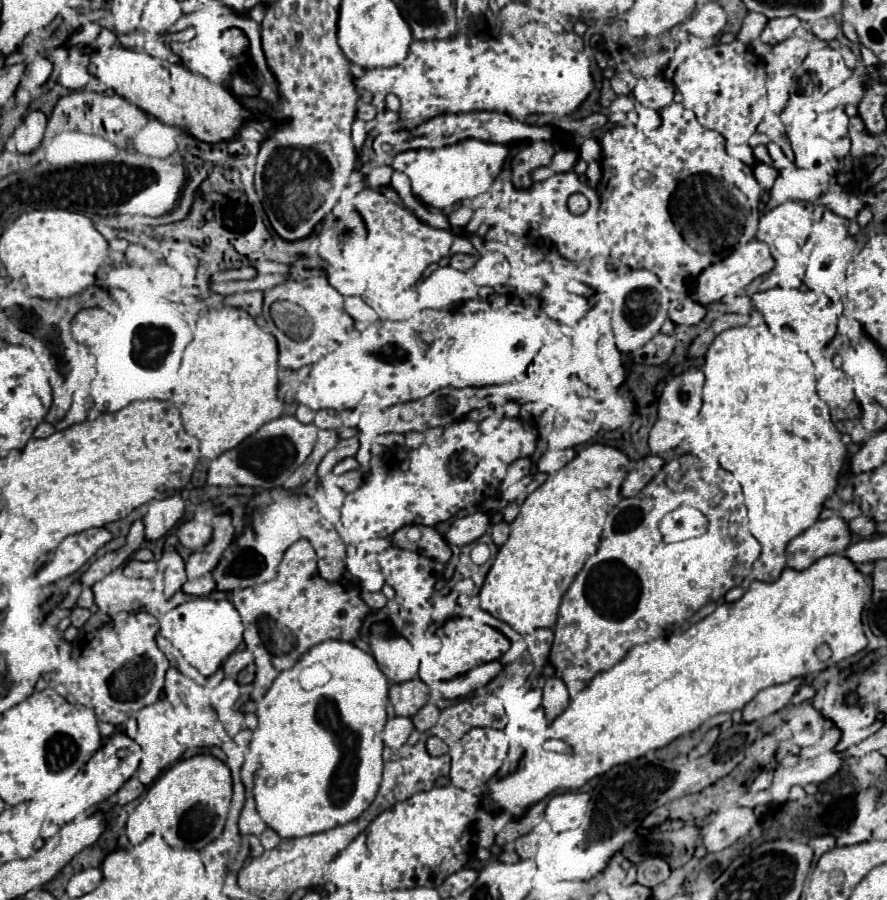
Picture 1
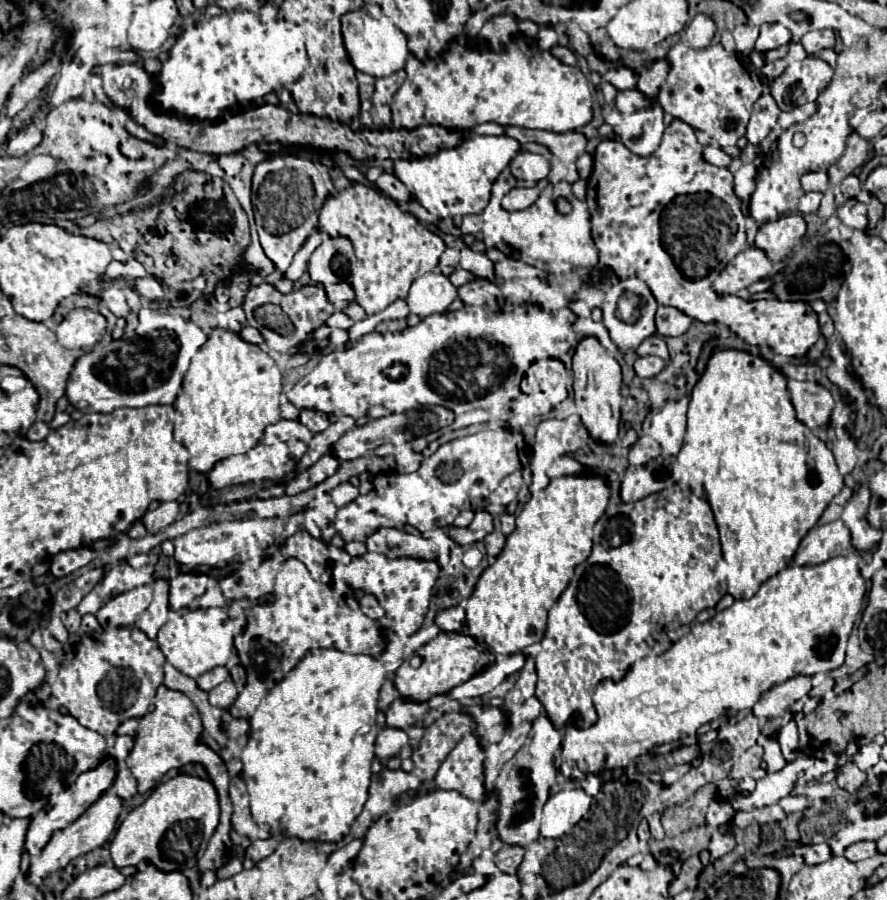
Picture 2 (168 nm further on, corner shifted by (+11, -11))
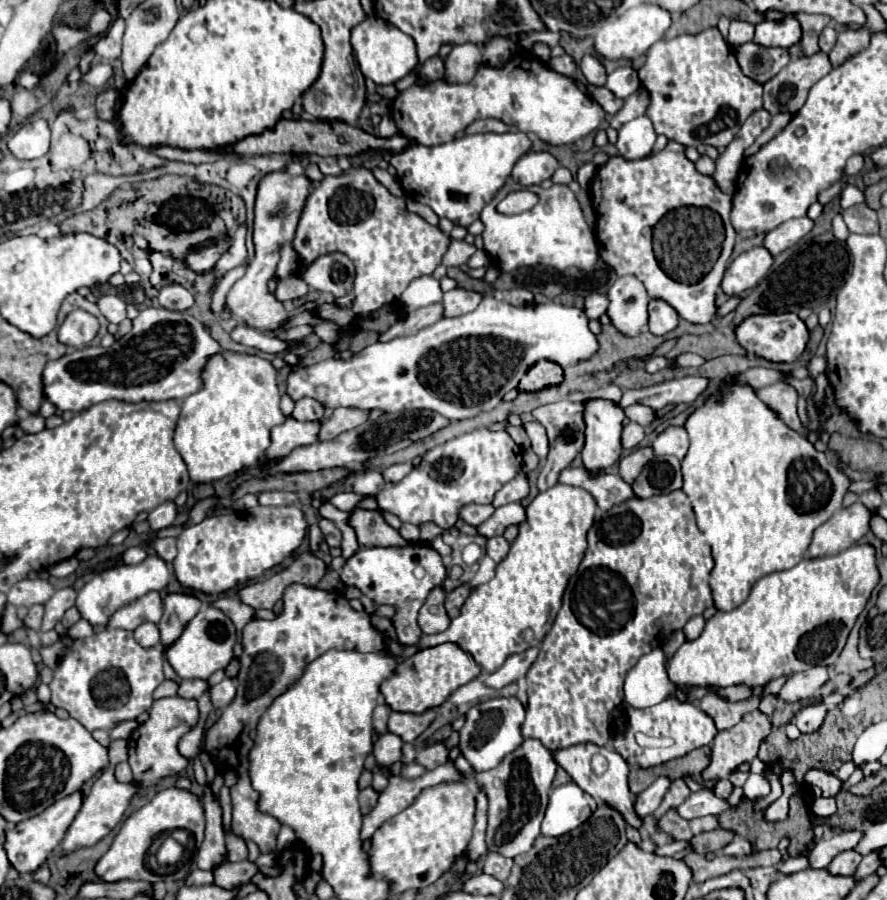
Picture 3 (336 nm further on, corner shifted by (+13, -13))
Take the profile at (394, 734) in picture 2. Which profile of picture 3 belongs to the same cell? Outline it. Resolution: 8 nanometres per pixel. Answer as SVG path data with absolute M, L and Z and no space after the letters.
M391 732L379 736L379 740L373 746L373 754L381 766L391 766L393 762L401 760L401 746L403 740Z

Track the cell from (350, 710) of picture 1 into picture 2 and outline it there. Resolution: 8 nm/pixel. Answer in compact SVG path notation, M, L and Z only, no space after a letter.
M335 648L311 650L269 690L251 718L251 728L238 728L238 719L233 720L233 735L247 739L247 746L241 747L233 740L231 786L235 780L241 780L247 786L253 820L267 828L275 840L291 836L299 840L337 842L349 832L353 820L361 814L369 798L369 784L373 776L371 762L375 758L373 746L380 730L375 718L380 713L379 690L385 680L387 670L373 656L347 654Z

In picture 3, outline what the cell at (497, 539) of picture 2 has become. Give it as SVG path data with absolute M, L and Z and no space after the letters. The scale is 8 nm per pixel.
M503 536L489 538L487 542L487 556L491 556L495 562L501 562L509 552L509 542Z

